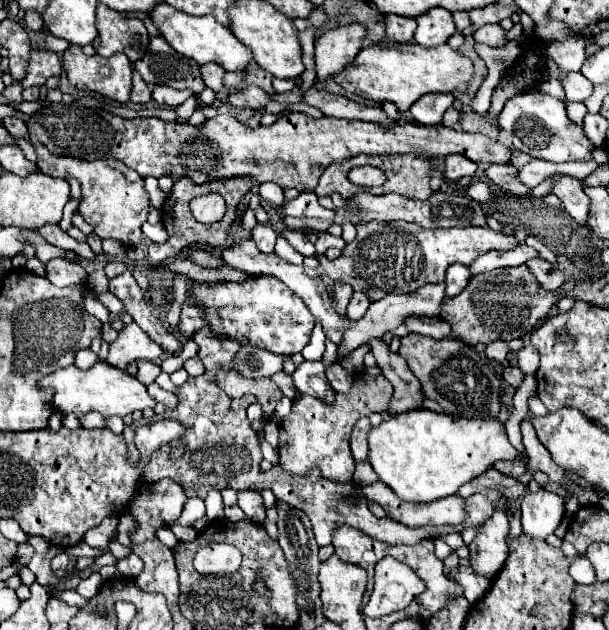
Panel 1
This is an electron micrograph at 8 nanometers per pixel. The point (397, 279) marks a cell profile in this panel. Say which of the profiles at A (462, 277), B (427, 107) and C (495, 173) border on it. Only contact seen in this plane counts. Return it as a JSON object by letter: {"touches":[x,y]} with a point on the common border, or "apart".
{"A":{"touches":[454,263]},"B":"apart","C":"apart"}

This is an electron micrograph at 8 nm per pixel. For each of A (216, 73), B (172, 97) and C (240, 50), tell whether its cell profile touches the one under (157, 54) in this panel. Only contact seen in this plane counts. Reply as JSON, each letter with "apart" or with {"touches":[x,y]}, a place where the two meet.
{"A":{"touches":[202,75]},"B":{"touches":[174,88]},"C":{"touches":[179,52]}}

